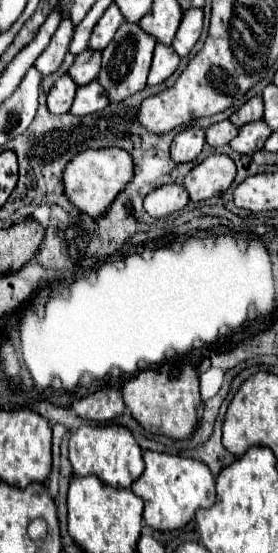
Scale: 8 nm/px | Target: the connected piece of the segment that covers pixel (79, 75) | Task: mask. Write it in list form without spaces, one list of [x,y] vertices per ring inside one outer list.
[[[86,49],[84,53],[76,55],[74,63],[68,69],[68,75],[72,77],[72,81],[78,87],[82,87],[82,85],[94,81],[98,77],[98,71],[100,71],[100,51]]]

